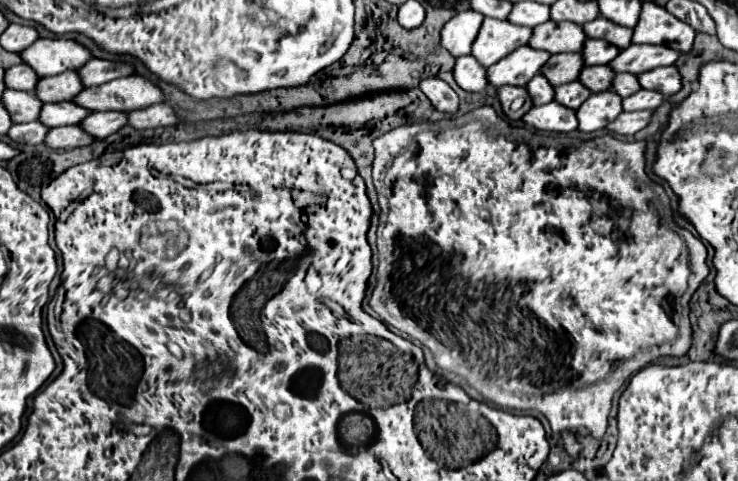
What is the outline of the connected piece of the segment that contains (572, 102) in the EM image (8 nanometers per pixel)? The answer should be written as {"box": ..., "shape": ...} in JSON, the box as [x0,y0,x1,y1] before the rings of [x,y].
{"box":[556,81,592,109],"shape":[[[572,81],[572,83],[564,83],[560,87],[556,87],[556,101],[570,107],[570,109],[578,109],[580,103],[584,103],[584,99],[588,99],[592,93],[580,83],[580,81]]]}

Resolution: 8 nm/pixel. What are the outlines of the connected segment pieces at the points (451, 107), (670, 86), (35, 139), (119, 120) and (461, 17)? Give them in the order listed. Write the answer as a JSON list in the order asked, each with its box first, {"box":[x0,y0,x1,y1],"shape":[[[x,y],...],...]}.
[{"box":[420,77,458,113],"shape":[[[428,77],[420,81],[420,89],[422,93],[432,101],[432,105],[438,111],[444,113],[454,113],[458,109],[458,95],[454,93],[454,89],[442,81],[440,77]]]},{"box":[638,65,680,95],"shape":[[[676,65],[646,71],[638,81],[644,89],[654,89],[664,95],[674,95],[676,91],[680,91],[680,71],[676,71]]]},{"box":[8,121,50,145],"shape":[[[32,121],[32,123],[22,123],[22,125],[14,125],[8,135],[12,141],[16,143],[28,143],[28,145],[40,145],[44,143],[44,135],[48,135],[50,127],[44,127],[44,123],[40,121]]]},{"box":[80,111,128,139],"shape":[[[104,111],[104,113],[92,113],[90,117],[86,117],[80,127],[84,131],[88,131],[90,135],[94,135],[96,139],[106,139],[108,135],[120,131],[122,127],[128,125],[128,113],[120,113],[120,111]]]},{"box":[442,11,484,57],"shape":[[[462,11],[452,17],[442,29],[442,45],[456,57],[468,55],[472,51],[472,43],[480,31],[480,23],[484,15],[478,11]]]}]

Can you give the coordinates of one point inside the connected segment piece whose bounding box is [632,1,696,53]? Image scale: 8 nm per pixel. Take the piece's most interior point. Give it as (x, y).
(656, 25)

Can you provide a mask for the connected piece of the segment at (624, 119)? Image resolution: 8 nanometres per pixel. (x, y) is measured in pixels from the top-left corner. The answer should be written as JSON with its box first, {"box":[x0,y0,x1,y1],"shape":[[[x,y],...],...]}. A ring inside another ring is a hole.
{"box":[608,111,654,135],"shape":[[[628,111],[628,113],[620,113],[616,121],[612,121],[608,125],[608,131],[610,133],[616,133],[616,135],[636,135],[638,131],[642,131],[650,121],[652,121],[652,115],[654,111]]]}

